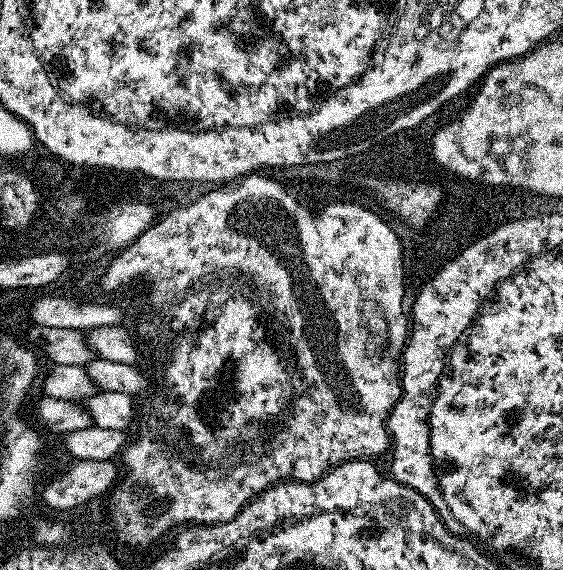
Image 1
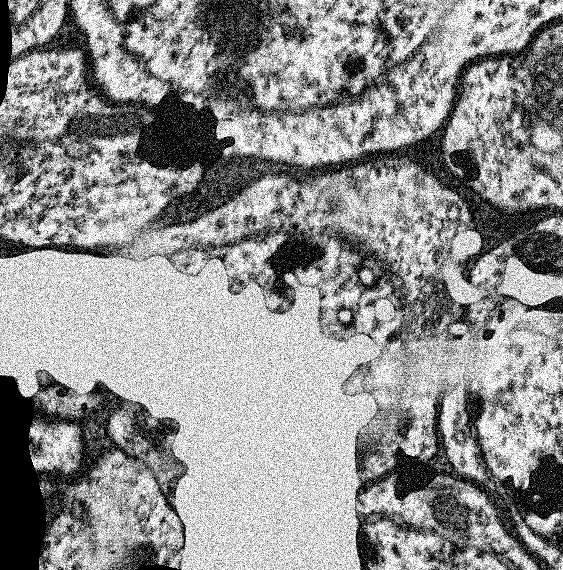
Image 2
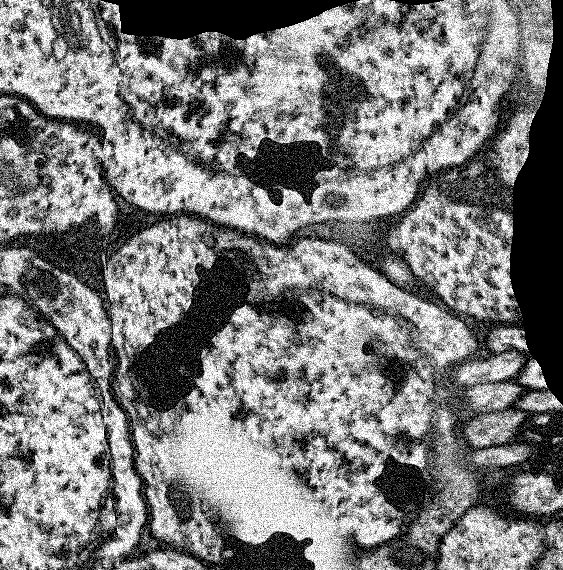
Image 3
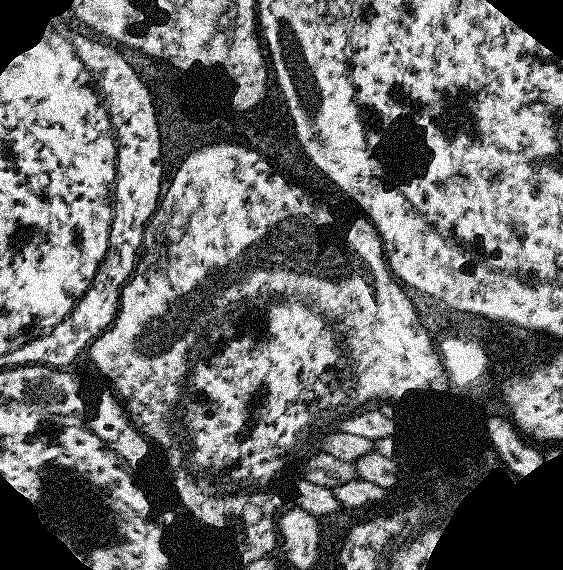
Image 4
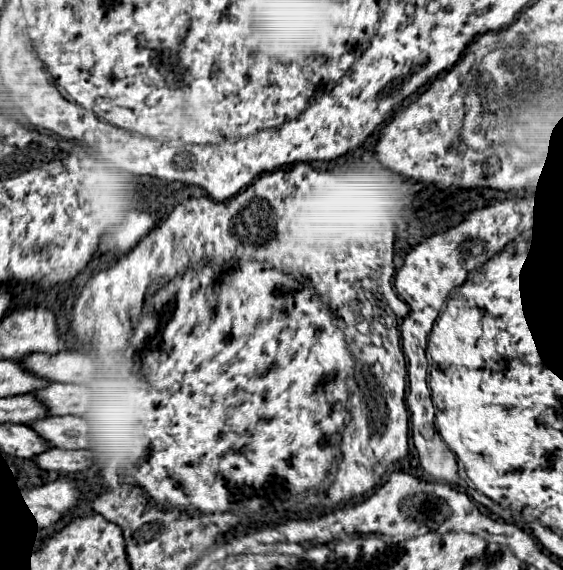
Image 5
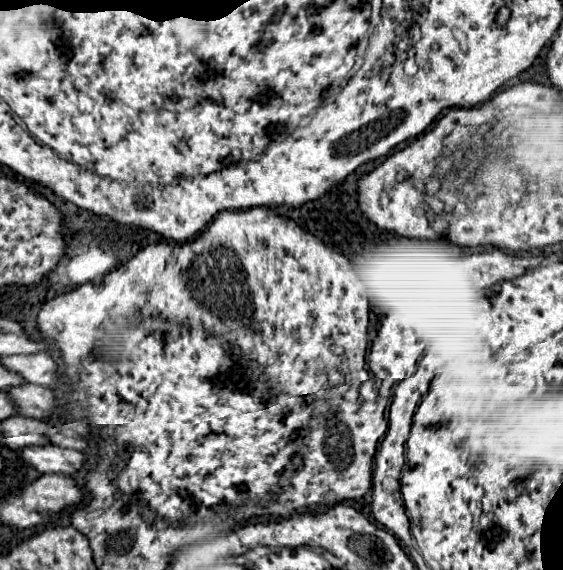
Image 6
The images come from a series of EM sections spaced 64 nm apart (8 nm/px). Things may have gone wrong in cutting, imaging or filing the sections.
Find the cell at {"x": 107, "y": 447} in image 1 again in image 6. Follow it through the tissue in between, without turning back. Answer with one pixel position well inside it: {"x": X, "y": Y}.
{"x": 61, "y": 461}

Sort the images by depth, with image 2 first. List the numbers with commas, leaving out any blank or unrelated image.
2, 3, 5, 6, 4, 1

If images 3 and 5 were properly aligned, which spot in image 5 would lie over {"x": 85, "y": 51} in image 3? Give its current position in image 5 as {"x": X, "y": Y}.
{"x": 410, "y": 8}

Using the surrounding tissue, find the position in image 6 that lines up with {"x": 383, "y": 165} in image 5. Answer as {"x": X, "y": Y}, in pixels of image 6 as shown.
{"x": 353, "y": 219}

